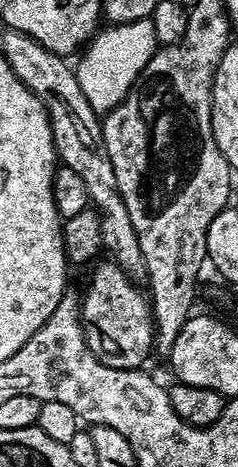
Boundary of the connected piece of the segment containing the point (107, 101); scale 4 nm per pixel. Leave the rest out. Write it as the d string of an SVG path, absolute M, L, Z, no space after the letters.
M148 18L109 24L93 35L80 55L81 63L76 63L75 69L79 88L83 88L83 96L87 96L87 104L91 104L91 108L97 115L104 116L120 105L129 89L133 87L139 72L151 60L151 56L157 49L159 43L153 23Z

